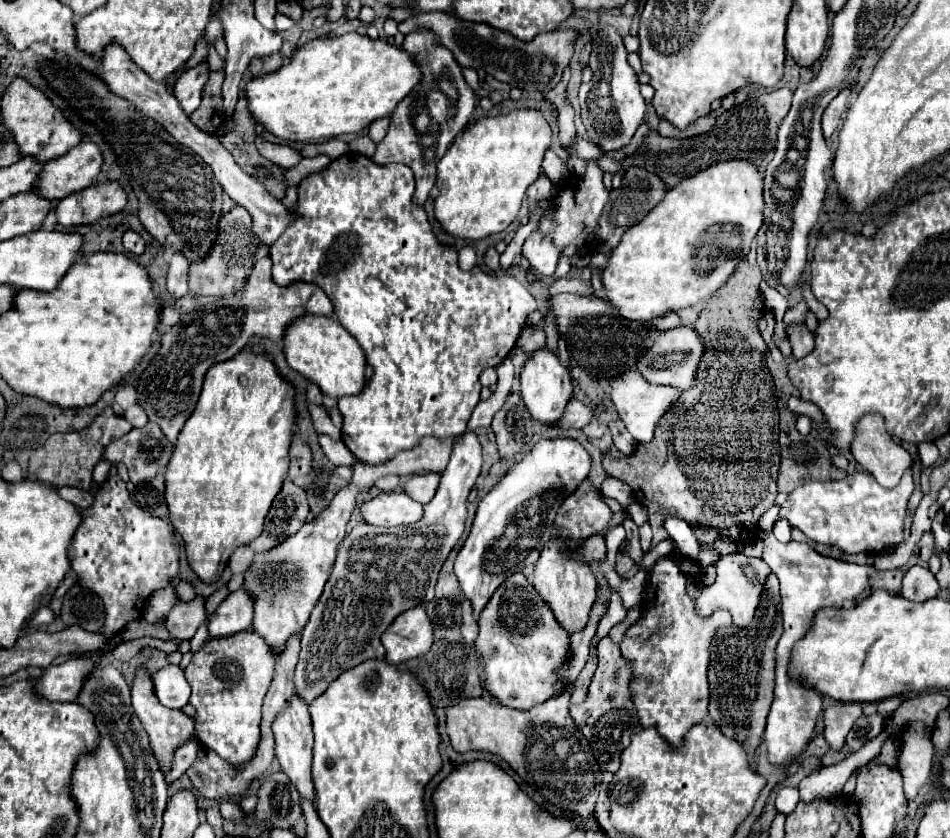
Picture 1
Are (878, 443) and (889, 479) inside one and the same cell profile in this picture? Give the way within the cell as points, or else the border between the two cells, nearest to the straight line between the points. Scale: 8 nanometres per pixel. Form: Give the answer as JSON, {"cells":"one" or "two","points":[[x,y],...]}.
{"cells":"one","points":[[884,462]]}

